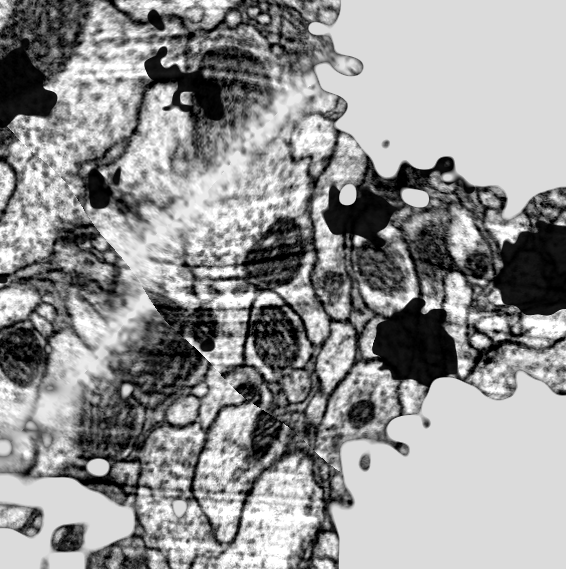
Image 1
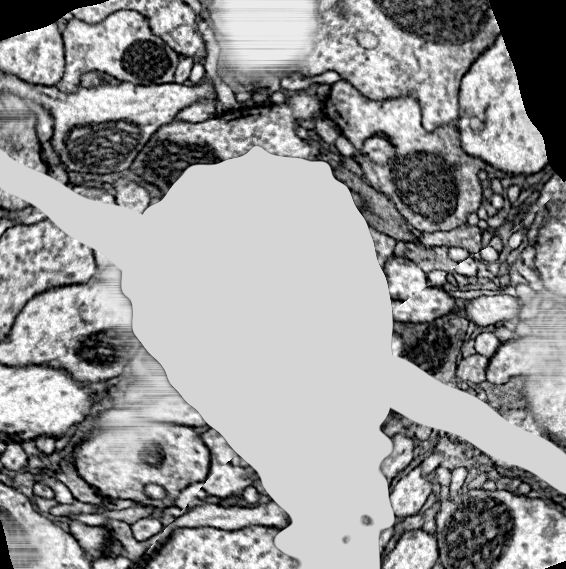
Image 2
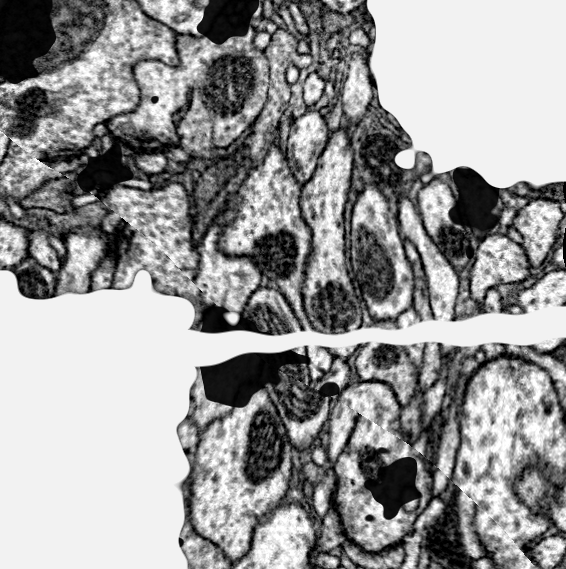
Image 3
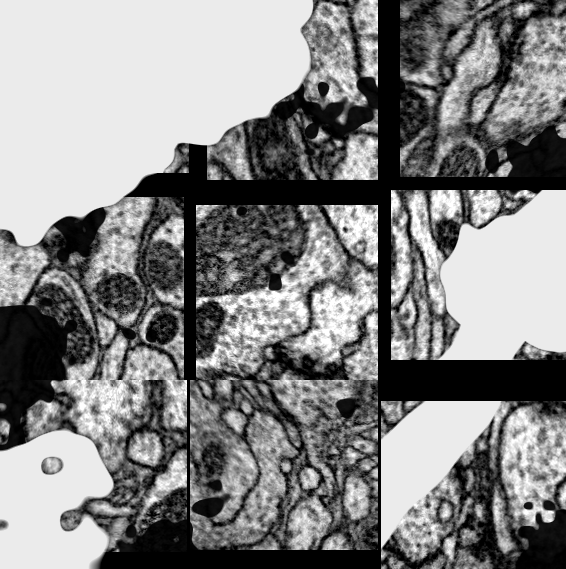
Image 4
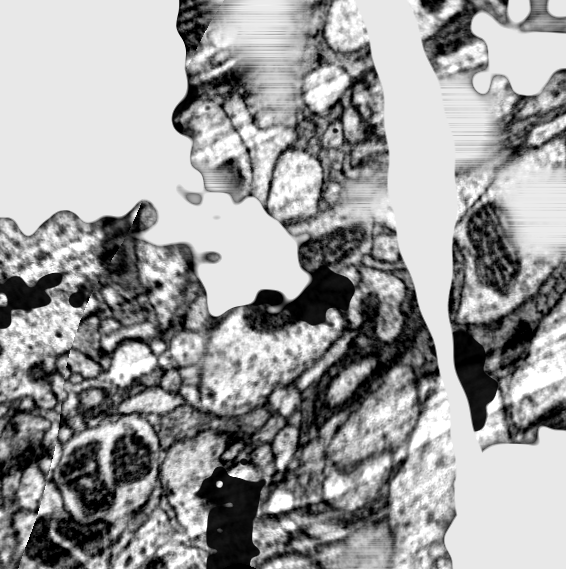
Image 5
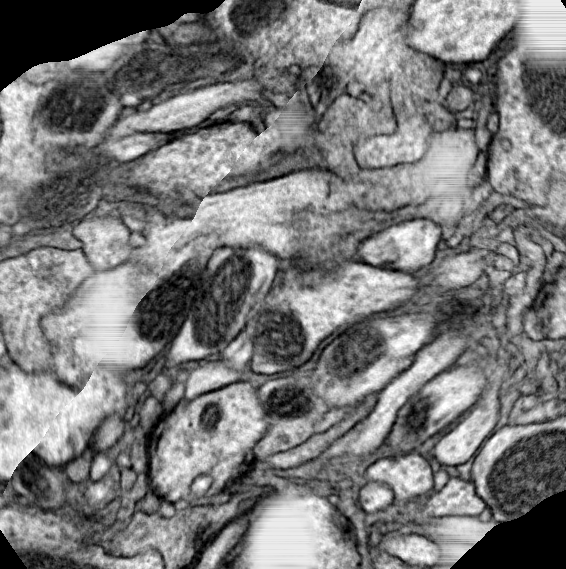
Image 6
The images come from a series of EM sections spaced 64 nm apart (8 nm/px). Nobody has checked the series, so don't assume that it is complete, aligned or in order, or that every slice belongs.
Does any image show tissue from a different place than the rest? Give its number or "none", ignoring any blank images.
5

